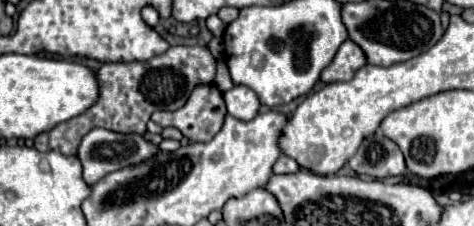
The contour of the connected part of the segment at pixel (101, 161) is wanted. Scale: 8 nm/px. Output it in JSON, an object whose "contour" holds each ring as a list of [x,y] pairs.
{"contour":[[[93,128],[89,134],[85,134],[85,138],[79,144],[77,156],[83,164],[83,180],[91,186],[97,180],[101,180],[105,174],[121,170],[125,166],[131,164],[139,164],[147,158],[151,158],[159,148],[151,142],[147,142],[143,136],[139,134],[119,134],[119,132],[111,132],[107,128]]]}

